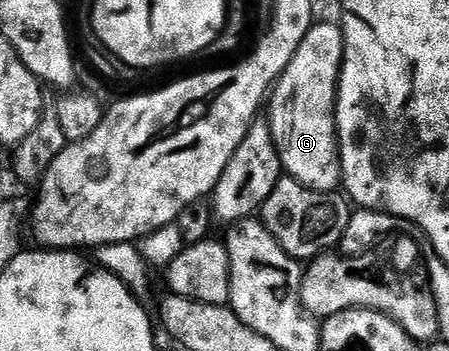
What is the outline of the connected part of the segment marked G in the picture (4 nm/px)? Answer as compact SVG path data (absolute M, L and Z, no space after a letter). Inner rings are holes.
M313 23L276 81L266 104L266 123L272 132L276 153L280 156L280 167L291 179L302 182L308 188L332 190L341 181L335 108L336 85L343 59L344 35L340 33L339 23ZM287 104L288 112L284 112Z

